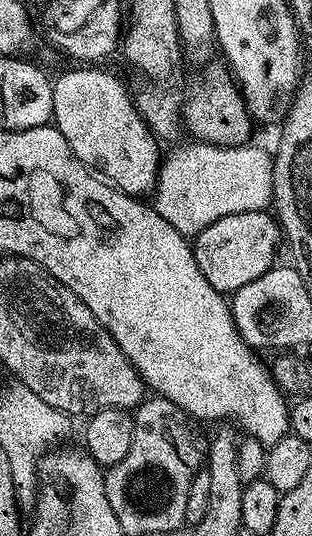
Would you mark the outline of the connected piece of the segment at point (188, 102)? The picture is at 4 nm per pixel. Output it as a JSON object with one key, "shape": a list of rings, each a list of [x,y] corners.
{"shape":[[[207,64],[198,85],[189,86],[182,103],[182,125],[191,133],[191,138],[199,142],[222,146],[238,146],[251,140],[252,118],[246,110],[246,101],[241,88],[234,80],[234,74],[225,64]]]}

